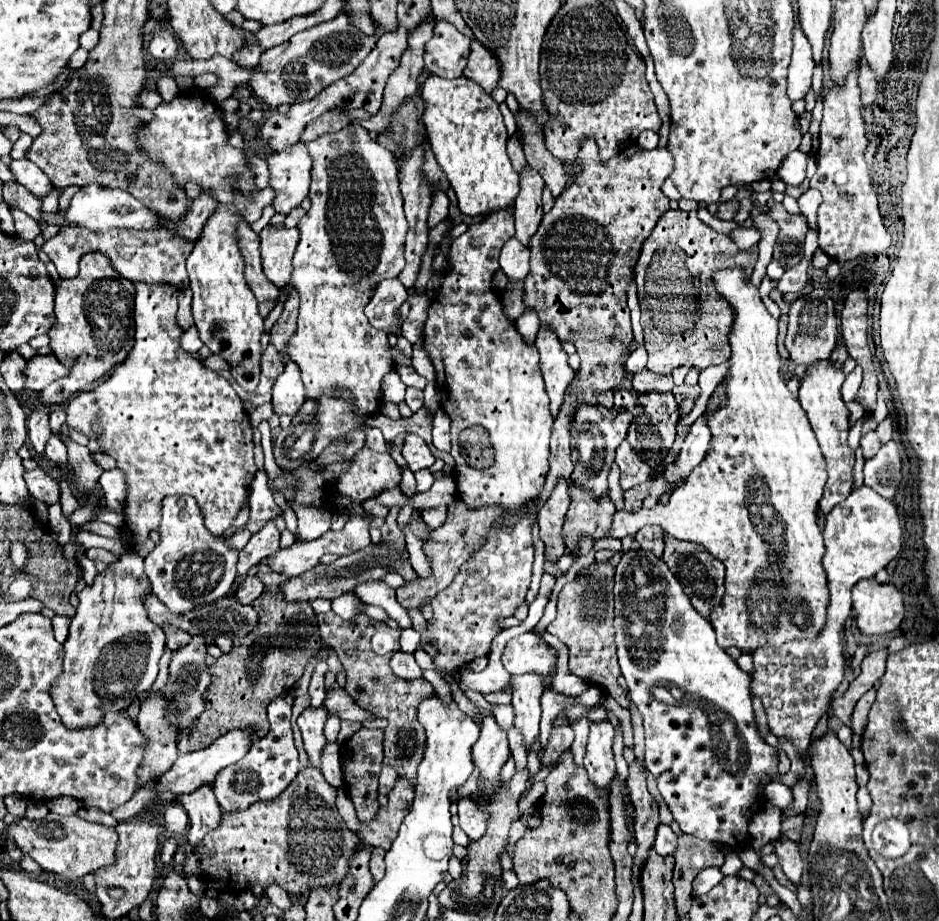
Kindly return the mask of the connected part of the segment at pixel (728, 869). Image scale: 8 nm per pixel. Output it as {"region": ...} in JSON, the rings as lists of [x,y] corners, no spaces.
{"region":[[[729,853],[727,859],[725,859],[725,865],[721,867],[721,873],[723,873],[723,875],[733,875],[733,873],[737,873],[741,867],[743,867],[743,863],[741,863],[739,855],[737,855],[737,853]]]}

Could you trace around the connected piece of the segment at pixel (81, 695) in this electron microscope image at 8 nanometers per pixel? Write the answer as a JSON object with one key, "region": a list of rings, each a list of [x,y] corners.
{"region":[[[127,551],[117,563],[97,575],[93,587],[79,593],[79,607],[71,619],[69,637],[63,643],[63,673],[55,679],[51,699],[67,729],[87,729],[101,725],[105,713],[127,709],[137,695],[147,691],[157,677],[157,665],[165,651],[165,633],[153,625],[143,607],[143,595],[149,593],[149,579],[143,573],[143,559],[135,551]]]}

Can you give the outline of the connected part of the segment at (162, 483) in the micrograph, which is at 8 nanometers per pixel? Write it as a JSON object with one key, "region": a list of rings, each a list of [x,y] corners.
{"region":[[[135,283],[135,347],[129,357],[115,367],[111,379],[101,383],[97,389],[77,393],[65,407],[69,429],[95,437],[105,455],[117,461],[117,469],[125,473],[127,495],[125,495],[125,525],[123,541],[127,545],[145,543],[149,531],[159,527],[161,501],[167,495],[191,495],[203,515],[205,527],[215,537],[225,535],[231,529],[233,519],[243,507],[243,499],[249,491],[257,467],[253,463],[251,423],[243,409],[243,401],[233,391],[231,383],[219,377],[215,371],[203,367],[201,361],[193,359],[179,347],[183,329],[177,327],[177,295],[179,291],[171,285],[145,285]]]}

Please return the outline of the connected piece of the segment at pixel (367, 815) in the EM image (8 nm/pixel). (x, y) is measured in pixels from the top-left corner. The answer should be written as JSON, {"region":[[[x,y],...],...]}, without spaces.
{"region":[[[359,729],[351,739],[347,739],[341,745],[341,763],[347,767],[345,771],[345,785],[349,791],[349,797],[355,803],[359,821],[371,821],[379,809],[377,803],[377,785],[379,785],[379,773],[381,773],[381,761],[383,761],[383,741],[381,741],[381,729]]]}

